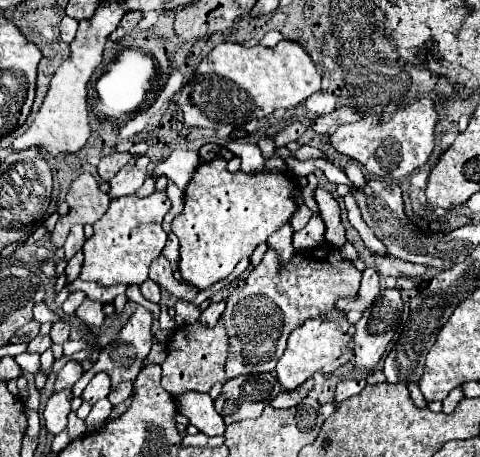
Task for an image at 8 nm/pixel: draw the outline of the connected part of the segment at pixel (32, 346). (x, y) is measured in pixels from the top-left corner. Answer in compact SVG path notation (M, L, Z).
M39 334L39 336L35 336L31 342L29 342L29 352L39 352L39 354L43 354L47 348L51 348L51 338L49 336L43 336L43 334Z

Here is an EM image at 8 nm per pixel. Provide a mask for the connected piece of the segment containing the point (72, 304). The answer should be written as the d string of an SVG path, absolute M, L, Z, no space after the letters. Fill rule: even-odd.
M75 291L71 293L63 303L62 309L65 313L74 316L75 310L78 308L79 304L83 302L83 298L85 298L85 294L83 294L83 291Z

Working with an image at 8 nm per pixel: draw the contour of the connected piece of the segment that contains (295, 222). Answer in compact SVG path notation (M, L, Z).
M303 204L303 206L299 206L299 210L293 214L293 218L291 218L291 226L293 226L293 230L301 230L301 228L305 228L305 224L309 222L311 218L311 210Z

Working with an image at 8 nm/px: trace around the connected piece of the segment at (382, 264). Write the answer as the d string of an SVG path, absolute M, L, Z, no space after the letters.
M375 254L375 266L377 266L377 270L379 270L381 276L395 276L395 278L401 278L401 276L417 278L417 276L425 274L425 270L427 270L425 266L409 264L409 262L403 262L403 260L399 260L399 258L379 256L379 254Z

